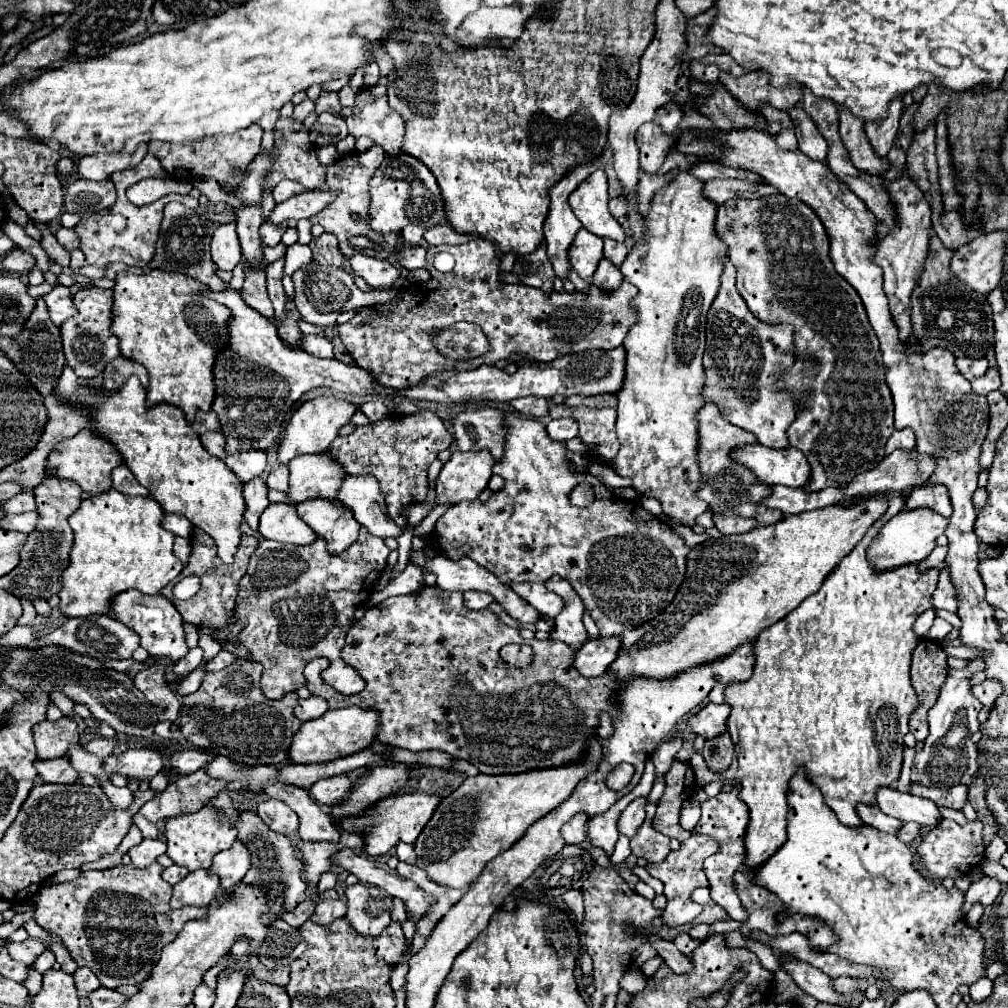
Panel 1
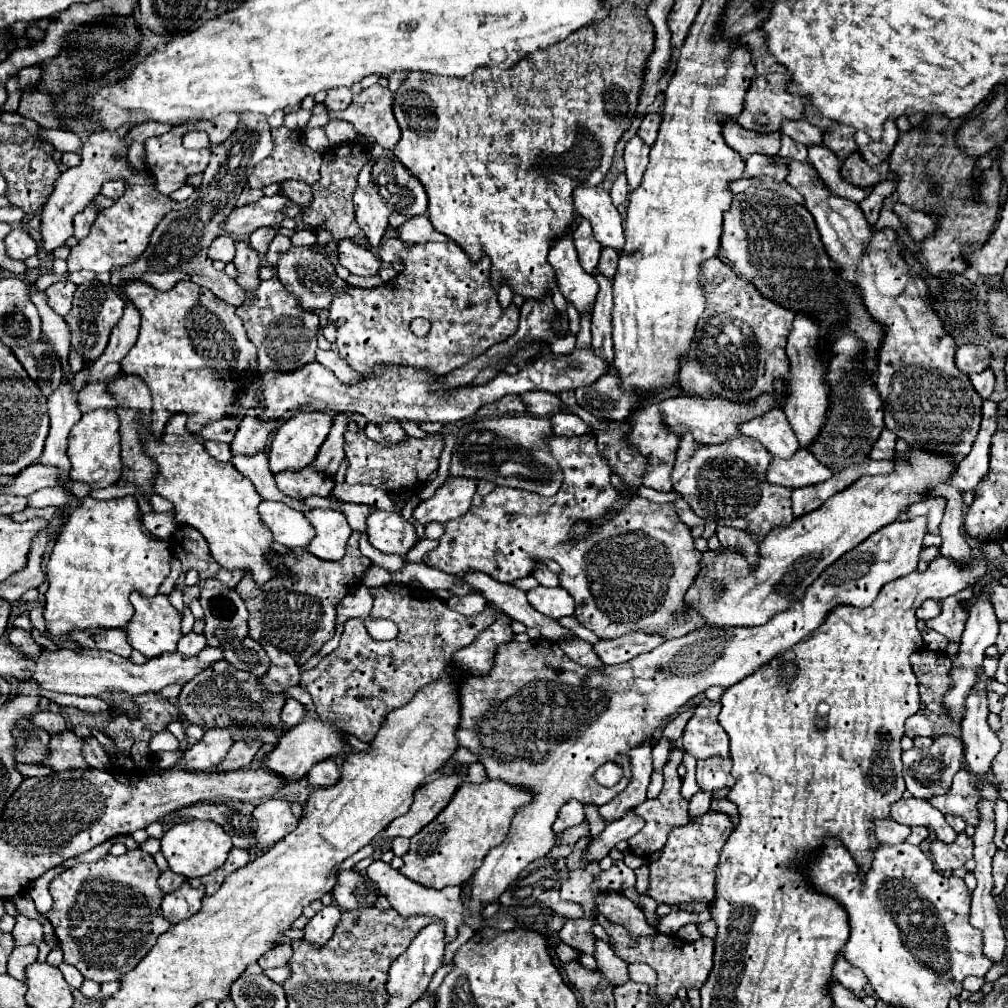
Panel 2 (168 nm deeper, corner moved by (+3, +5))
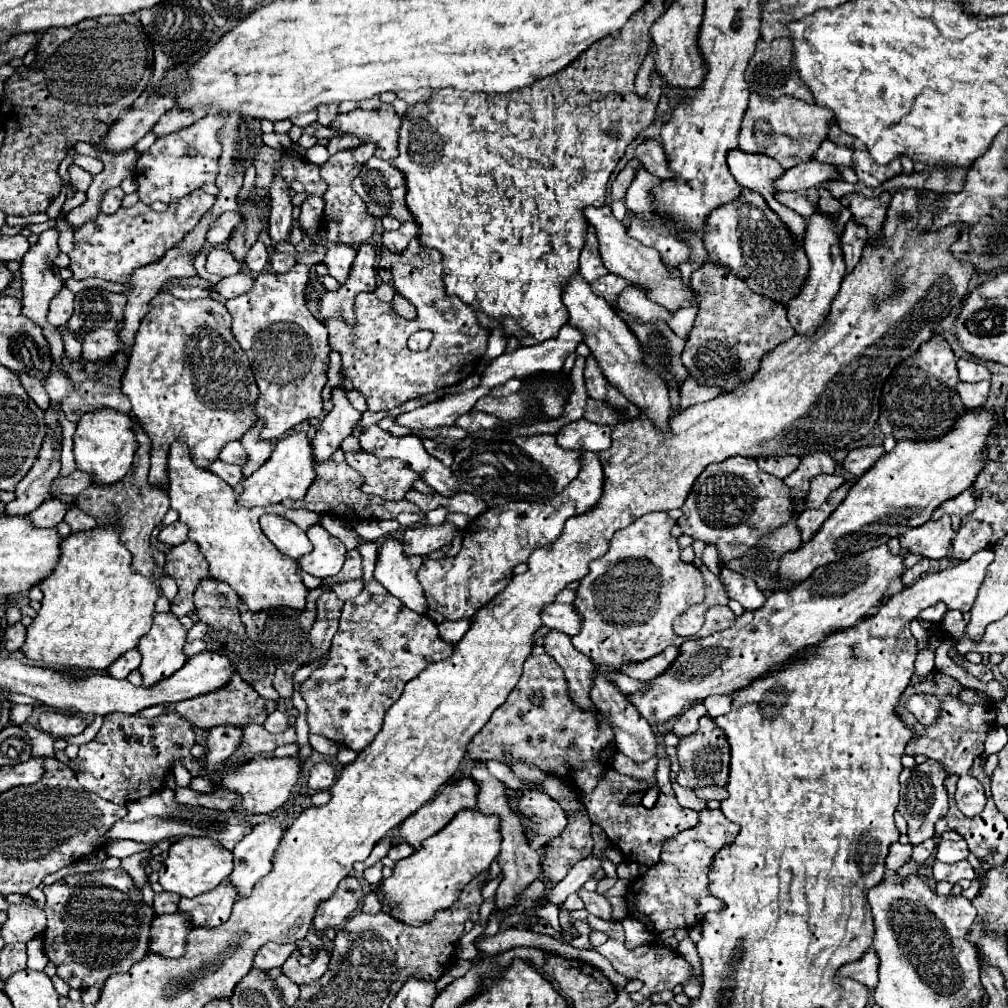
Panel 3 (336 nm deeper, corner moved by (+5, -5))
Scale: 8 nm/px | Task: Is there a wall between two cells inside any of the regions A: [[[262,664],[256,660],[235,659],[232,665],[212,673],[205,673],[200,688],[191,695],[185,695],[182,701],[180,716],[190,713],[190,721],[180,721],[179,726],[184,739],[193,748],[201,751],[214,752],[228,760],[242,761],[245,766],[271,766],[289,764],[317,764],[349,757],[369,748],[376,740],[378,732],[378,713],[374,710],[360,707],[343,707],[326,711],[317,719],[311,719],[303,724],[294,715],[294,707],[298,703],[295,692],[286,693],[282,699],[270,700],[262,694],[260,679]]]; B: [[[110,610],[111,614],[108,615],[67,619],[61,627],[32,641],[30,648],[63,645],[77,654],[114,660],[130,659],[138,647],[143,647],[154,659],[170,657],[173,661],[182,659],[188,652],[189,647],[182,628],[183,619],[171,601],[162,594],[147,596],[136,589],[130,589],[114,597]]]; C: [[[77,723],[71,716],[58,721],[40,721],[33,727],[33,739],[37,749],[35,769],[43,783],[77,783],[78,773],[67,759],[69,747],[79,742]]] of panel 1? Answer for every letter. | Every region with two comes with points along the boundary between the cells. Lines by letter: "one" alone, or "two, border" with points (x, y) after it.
A: two, border (303, 724), (293, 734), (289, 742), (286, 758), (288, 762)
B: two, border (110, 616), (113, 616), (127, 626), (138, 637), (140, 646)
C: two, border (66, 756), (51, 758), (37, 758)

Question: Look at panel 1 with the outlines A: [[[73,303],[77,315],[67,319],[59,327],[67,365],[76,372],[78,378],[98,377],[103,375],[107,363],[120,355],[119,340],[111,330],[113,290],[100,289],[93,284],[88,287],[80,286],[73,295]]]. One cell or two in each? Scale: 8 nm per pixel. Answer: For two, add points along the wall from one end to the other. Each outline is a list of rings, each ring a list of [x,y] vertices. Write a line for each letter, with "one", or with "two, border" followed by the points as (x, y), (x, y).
A: one

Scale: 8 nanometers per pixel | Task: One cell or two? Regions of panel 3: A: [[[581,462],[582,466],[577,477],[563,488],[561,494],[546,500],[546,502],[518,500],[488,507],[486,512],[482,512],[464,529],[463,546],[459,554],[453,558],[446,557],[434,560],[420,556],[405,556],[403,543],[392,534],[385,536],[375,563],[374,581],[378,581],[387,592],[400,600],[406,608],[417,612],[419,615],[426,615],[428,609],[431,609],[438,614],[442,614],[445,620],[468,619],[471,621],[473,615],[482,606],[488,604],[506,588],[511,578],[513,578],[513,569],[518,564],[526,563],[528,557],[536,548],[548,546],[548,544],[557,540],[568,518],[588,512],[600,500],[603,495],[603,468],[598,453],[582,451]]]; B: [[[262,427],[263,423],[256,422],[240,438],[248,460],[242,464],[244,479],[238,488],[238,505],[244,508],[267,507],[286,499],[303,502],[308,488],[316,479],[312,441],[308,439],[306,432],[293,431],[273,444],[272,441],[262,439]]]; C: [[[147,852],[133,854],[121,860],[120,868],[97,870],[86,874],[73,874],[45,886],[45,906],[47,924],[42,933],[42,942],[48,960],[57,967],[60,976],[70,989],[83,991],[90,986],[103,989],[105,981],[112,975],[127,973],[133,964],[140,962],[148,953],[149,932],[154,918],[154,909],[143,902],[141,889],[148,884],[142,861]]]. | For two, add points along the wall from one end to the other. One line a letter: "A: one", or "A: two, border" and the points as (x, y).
A: two, border (424, 558), (417, 570), (416, 578), (422, 588), (428, 608)
B: two, border (273, 444), (270, 456), (257, 469), (244, 477)
C: two, border (120, 868), (131, 877), (132, 882), (140, 891)

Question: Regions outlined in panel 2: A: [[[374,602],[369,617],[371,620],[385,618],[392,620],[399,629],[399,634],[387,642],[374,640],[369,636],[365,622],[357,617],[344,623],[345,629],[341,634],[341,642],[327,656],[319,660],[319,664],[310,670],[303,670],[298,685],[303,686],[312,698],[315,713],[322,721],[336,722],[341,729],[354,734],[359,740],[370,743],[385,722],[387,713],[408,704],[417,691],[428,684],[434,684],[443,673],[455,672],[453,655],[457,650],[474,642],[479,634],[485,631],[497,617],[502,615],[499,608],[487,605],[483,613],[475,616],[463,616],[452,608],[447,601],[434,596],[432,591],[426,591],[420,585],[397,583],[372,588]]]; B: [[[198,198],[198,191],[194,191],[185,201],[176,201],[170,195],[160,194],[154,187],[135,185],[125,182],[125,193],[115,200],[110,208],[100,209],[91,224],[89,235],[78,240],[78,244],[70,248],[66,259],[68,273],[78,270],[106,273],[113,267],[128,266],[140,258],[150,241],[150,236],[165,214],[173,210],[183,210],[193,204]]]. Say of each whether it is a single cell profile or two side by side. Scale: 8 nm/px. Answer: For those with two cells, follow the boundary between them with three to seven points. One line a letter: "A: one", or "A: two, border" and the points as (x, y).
A: one
B: one

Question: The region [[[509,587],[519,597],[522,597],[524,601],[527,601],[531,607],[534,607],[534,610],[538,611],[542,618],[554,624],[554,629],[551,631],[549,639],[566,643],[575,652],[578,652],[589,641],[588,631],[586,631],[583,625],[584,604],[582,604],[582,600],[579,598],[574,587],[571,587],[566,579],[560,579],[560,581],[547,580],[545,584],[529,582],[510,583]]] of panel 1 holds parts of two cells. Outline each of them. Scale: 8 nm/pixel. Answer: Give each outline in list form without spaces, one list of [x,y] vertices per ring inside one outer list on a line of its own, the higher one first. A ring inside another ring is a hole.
[[[560,579],[560,581],[547,580],[545,587],[560,595],[564,600],[562,611],[552,621],[554,629],[551,631],[549,639],[566,643],[572,651],[578,652],[589,641],[588,631],[583,625],[585,607],[582,600],[566,579]]]
[[[510,583],[509,587],[519,597],[527,601],[542,618],[553,621],[564,607],[564,600],[560,595],[549,591],[545,584],[540,583]]]

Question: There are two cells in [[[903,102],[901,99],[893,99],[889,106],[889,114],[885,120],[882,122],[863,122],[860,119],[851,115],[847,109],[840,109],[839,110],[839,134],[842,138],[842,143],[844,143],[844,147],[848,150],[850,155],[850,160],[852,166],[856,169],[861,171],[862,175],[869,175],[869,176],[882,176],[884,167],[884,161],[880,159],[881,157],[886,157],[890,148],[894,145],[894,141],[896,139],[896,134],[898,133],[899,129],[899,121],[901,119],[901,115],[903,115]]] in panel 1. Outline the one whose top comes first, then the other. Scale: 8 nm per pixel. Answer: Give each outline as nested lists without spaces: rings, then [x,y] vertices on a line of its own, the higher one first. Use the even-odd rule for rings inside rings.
[[[893,99],[889,106],[889,114],[882,122],[865,122],[864,133],[870,143],[874,154],[878,158],[886,157],[894,145],[899,129],[899,121],[903,115],[903,102]]]
[[[847,109],[839,110],[839,134],[848,150],[852,166],[859,169],[862,175],[882,176],[884,161],[874,154],[864,133],[864,124]]]

